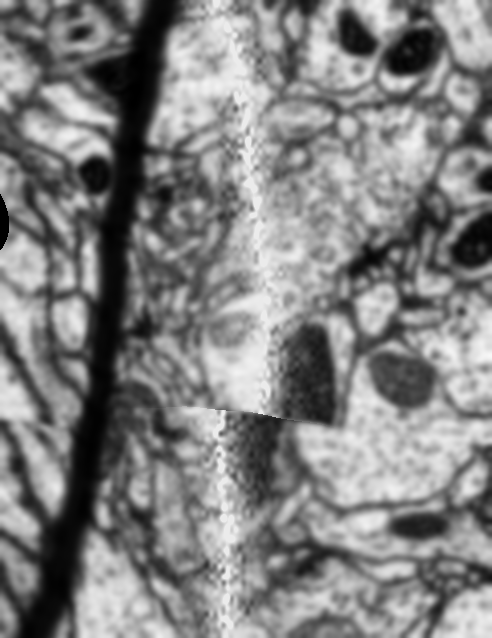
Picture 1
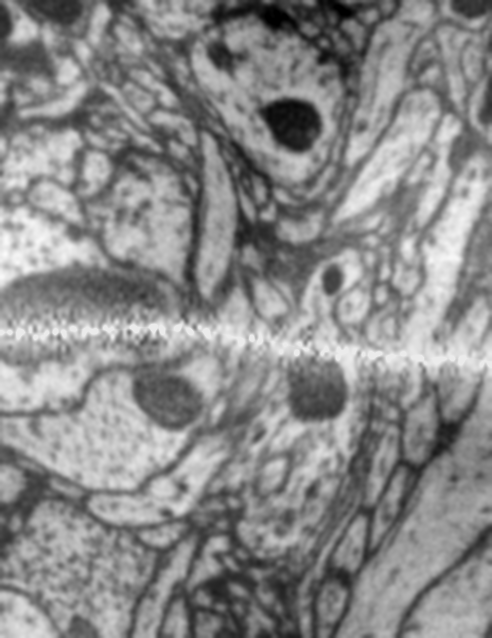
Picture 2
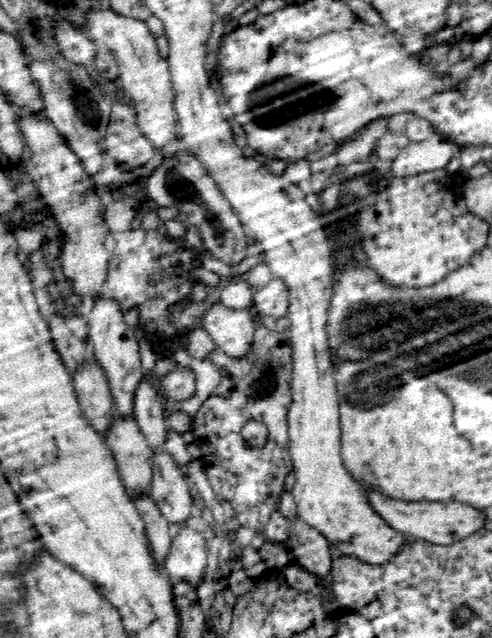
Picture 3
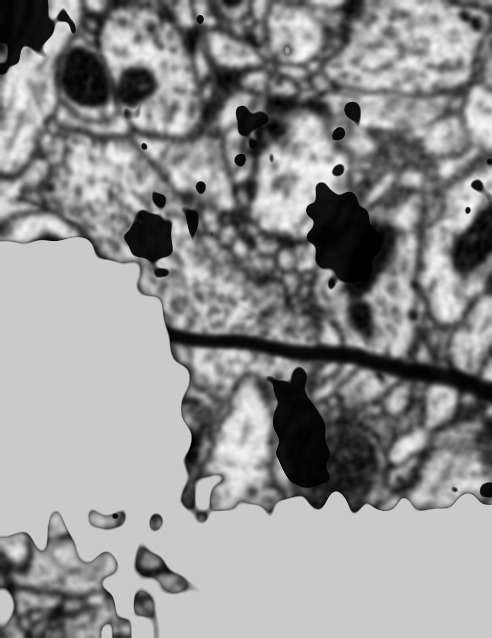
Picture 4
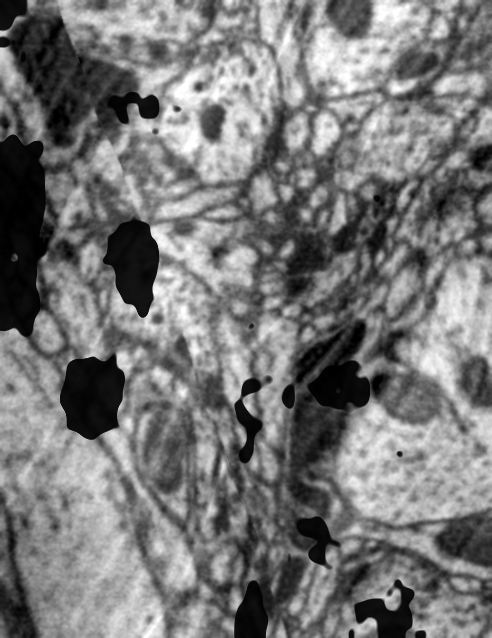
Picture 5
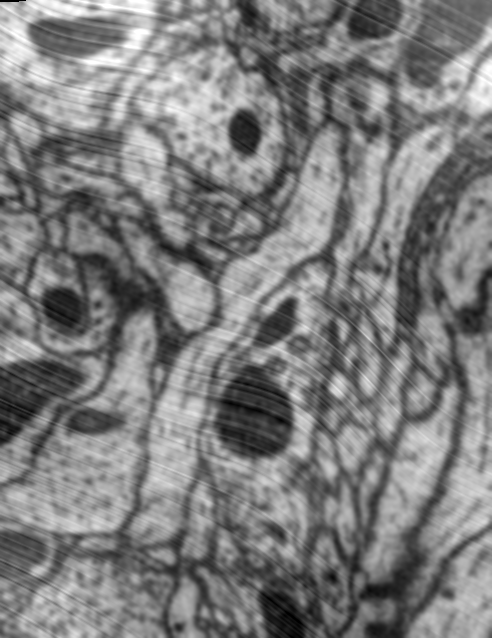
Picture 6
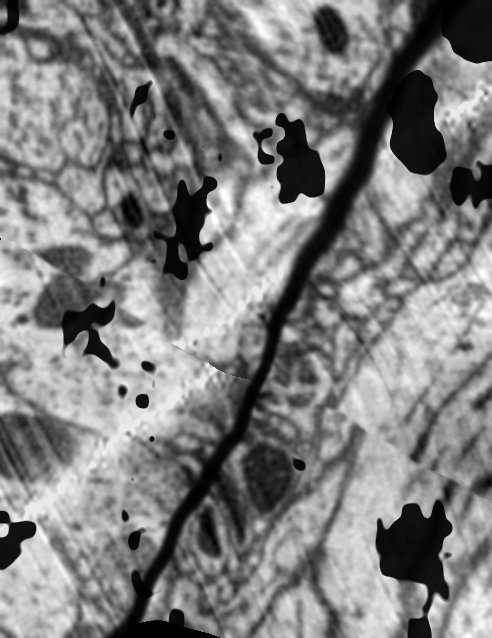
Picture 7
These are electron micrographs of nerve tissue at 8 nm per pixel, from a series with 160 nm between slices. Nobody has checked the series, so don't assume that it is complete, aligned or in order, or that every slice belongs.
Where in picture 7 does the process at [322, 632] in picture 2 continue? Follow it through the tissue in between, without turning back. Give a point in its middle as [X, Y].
[312, 378]

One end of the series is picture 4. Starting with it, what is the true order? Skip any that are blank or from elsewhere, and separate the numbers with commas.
4, 1, 5, 7, 6, 2, 3

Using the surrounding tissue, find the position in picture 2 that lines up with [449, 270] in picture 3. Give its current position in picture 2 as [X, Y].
[95, 232]

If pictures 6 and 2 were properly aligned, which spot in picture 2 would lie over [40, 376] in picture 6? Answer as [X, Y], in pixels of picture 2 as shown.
[99, 302]

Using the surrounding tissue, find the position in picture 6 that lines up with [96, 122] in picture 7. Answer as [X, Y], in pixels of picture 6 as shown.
[44, 261]

